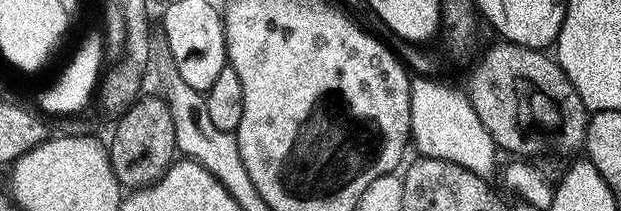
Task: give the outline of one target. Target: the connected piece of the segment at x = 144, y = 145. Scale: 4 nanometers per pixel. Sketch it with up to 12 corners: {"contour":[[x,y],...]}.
{"contour":[[163,96],[136,100],[107,151],[128,191],[154,184],[178,153]]}

